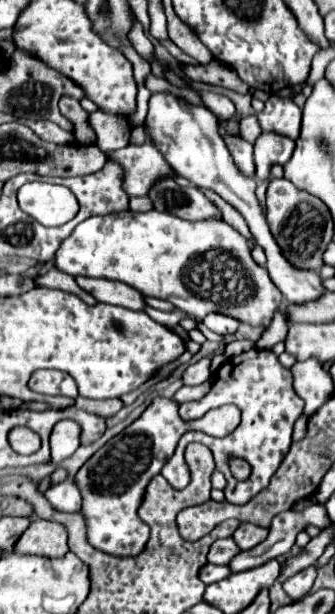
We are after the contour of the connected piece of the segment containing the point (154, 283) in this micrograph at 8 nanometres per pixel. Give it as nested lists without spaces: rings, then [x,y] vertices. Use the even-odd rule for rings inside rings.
[[[127,210],[107,216],[91,216],[83,220],[67,240],[63,240],[55,258],[55,266],[71,276],[91,276],[91,278],[125,282],[143,296],[167,300],[175,308],[193,314],[197,320],[203,320],[209,312],[219,312],[233,316],[241,322],[267,328],[283,302],[283,296],[271,282],[267,268],[257,266],[255,260],[251,258],[251,248],[247,240],[223,220],[187,222],[157,210],[151,212]]]

